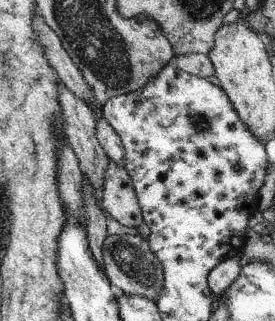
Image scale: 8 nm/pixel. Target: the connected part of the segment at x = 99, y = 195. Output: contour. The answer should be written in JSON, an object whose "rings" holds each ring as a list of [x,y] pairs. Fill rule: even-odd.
{"rings":[[[59,82],[59,103],[61,106],[61,115],[63,118],[63,130],[66,140],[75,152],[80,170],[87,181],[87,184],[92,187],[93,195],[97,198],[98,206],[107,215],[103,206],[103,186],[106,169],[109,167],[109,158],[99,143],[96,136],[97,118],[93,110],[81,98],[78,98],[69,91],[64,85]]]}

